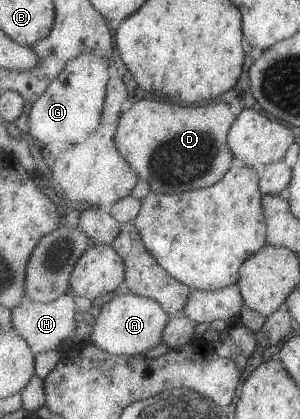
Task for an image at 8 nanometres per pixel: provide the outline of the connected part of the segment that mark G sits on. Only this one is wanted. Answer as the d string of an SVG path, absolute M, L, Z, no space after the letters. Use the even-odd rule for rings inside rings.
M83 54L70 61L65 72L61 74L50 85L45 95L42 95L38 102L32 106L28 114L30 129L27 135L30 141L40 141L43 145L55 143L71 144L76 146L85 143L91 134L97 133L98 127L103 125L105 104L107 99L107 88L111 79L110 62L106 57L99 57L97 54Z

